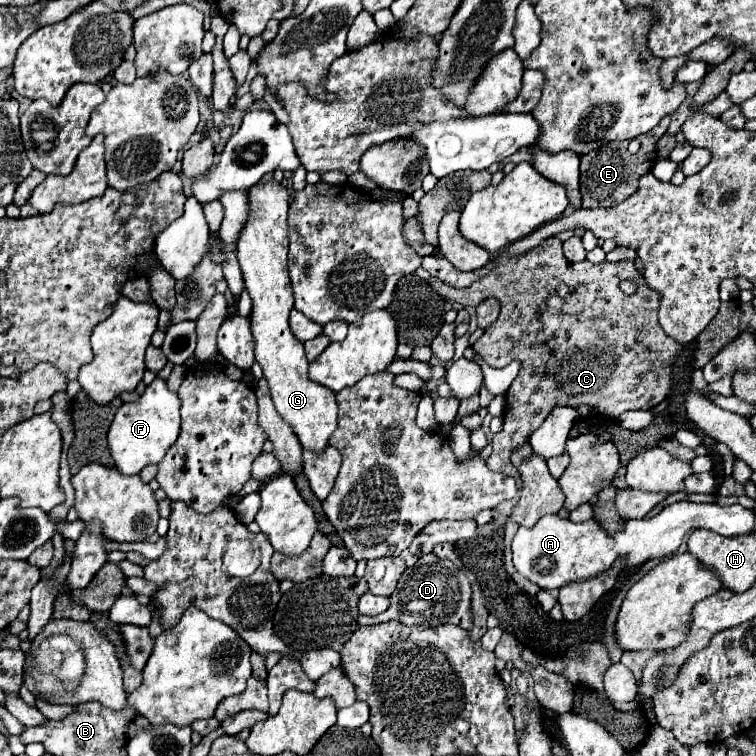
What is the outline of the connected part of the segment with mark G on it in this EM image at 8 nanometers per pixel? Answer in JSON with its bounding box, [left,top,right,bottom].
[237,180,337,452]

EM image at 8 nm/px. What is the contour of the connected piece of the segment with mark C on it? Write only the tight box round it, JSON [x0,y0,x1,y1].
[429,236,683,478]

